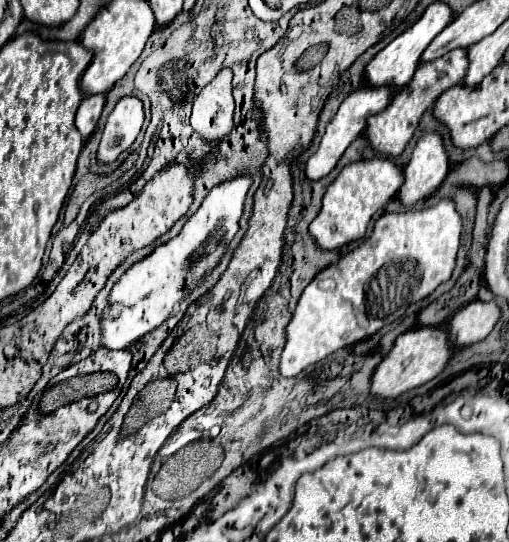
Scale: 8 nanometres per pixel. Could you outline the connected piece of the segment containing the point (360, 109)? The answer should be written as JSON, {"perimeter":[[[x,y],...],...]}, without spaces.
{"perimeter":[[[366,86],[366,88],[354,90],[354,92],[340,104],[340,108],[338,108],[338,112],[334,114],[334,118],[328,122],[326,132],[324,132],[324,136],[322,136],[322,142],[320,142],[318,150],[308,158],[306,168],[304,168],[306,178],[308,178],[308,180],[320,180],[320,178],[328,176],[328,174],[332,172],[332,168],[336,166],[336,162],[340,160],[340,156],[344,154],[344,150],[350,146],[350,142],[364,130],[368,116],[382,112],[382,110],[390,104],[390,100],[392,100],[392,92],[390,92],[390,88],[386,88],[386,86],[378,86],[378,88]]]}

